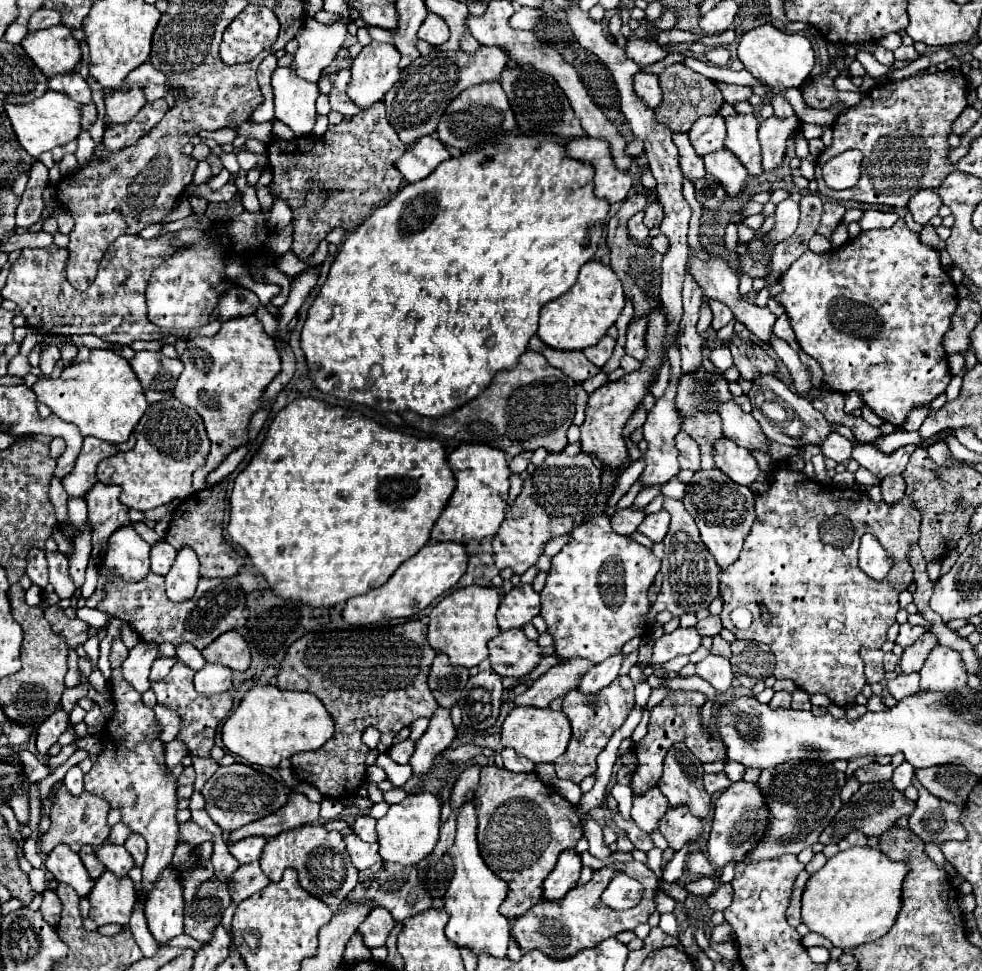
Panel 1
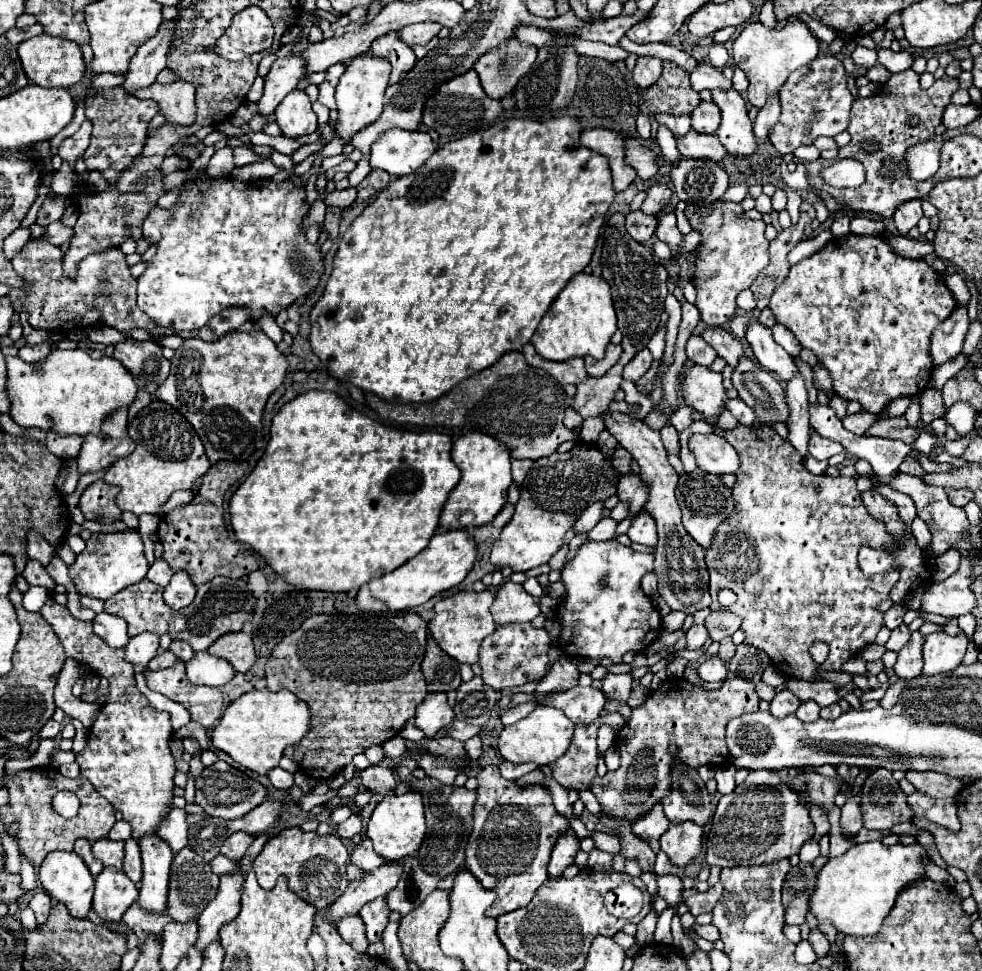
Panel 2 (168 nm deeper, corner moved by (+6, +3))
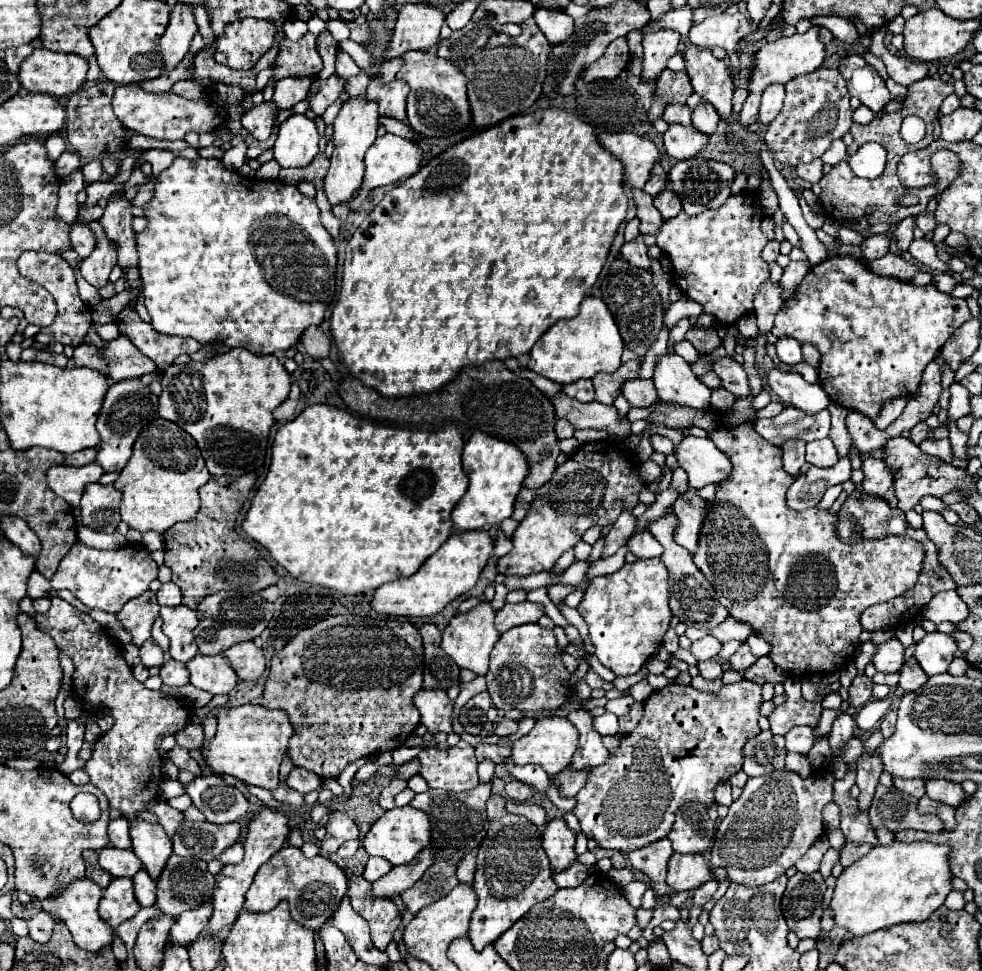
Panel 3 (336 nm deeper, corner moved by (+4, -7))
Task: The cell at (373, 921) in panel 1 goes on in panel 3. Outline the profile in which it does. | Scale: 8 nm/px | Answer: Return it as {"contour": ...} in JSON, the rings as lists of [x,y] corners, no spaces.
{"contour":[[[363,876],[349,878],[349,900],[353,910],[369,922],[371,940],[379,950],[385,950],[393,940],[393,932],[401,918],[391,900],[377,900],[369,894],[369,882]]]}

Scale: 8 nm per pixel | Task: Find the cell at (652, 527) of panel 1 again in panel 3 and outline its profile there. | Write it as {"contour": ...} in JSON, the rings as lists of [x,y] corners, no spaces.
{"contour":[[[649,530],[633,534],[627,542],[627,548],[637,558],[655,558],[655,556],[661,556],[661,552],[663,552],[663,546],[655,540],[655,536]]]}

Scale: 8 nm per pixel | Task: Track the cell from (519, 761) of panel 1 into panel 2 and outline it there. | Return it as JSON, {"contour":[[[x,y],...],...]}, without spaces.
{"contour":[[[503,760],[501,766],[499,766],[501,776],[507,778],[507,780],[517,780],[517,778],[521,778],[527,772],[533,772],[533,770],[539,770],[539,766],[537,764],[513,764],[513,762],[507,762],[507,760]]]}

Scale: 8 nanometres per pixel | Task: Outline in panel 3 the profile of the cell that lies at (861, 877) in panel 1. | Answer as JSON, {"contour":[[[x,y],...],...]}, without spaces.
{"contour":[[[895,842],[891,846],[875,846],[869,854],[853,862],[849,868],[843,868],[837,878],[835,892],[831,898],[833,922],[849,930],[851,936],[865,936],[881,928],[889,928],[903,922],[923,922],[927,920],[951,892],[951,870],[947,866],[949,846],[937,846],[931,842],[913,842],[903,844]]]}

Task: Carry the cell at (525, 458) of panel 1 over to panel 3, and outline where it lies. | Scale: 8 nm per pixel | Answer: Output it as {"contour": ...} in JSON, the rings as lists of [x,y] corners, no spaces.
{"contour":[[[523,486],[521,492],[519,492],[519,496],[517,496],[517,500],[515,500],[515,510],[513,510],[513,518],[515,518],[517,522],[523,520],[523,516],[525,516],[525,512],[527,512],[527,506],[529,506],[531,498],[535,498],[535,492],[533,492],[531,488]]]}

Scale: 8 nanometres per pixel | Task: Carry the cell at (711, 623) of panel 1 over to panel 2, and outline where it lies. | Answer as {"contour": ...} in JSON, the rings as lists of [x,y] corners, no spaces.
{"contour":[[[711,612],[705,620],[705,626],[711,634],[711,640],[723,640],[739,630],[741,618],[731,612]]]}

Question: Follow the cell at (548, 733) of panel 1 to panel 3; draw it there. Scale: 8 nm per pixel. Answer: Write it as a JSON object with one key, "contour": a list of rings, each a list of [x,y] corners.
{"contour":[[[543,718],[537,720],[537,724],[533,726],[533,730],[525,736],[521,736],[519,740],[507,740],[503,738],[505,744],[511,746],[511,760],[517,766],[525,766],[525,764],[539,764],[549,776],[561,772],[563,768],[567,768],[571,764],[571,758],[577,750],[577,730],[575,726],[567,720],[567,718]]]}

